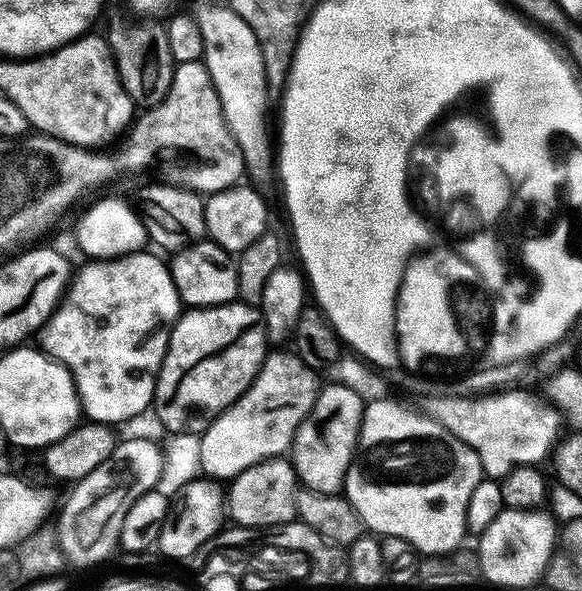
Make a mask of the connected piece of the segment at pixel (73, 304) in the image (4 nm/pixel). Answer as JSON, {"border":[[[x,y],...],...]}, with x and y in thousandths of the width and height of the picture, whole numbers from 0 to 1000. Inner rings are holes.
{"border":[[[258,423],[232,426],[222,437],[204,438],[201,443],[155,443],[149,453],[132,455],[131,469],[119,482],[117,496],[107,513],[93,523],[86,540],[72,550],[69,570],[72,569],[70,594],[77,596],[88,609],[100,611],[120,628],[120,636],[127,643],[127,653],[134,660],[134,675],[141,680],[141,695],[163,717],[180,717],[184,721],[204,721],[215,711],[223,711],[229,704],[237,704],[244,695],[256,692],[265,682],[265,655],[271,645],[271,621],[278,618],[278,607],[285,597],[285,587],[292,577],[292,553],[306,543],[316,516],[306,504],[306,492],[292,469],[292,457],[287,442],[277,440],[271,433],[263,433]]]}

